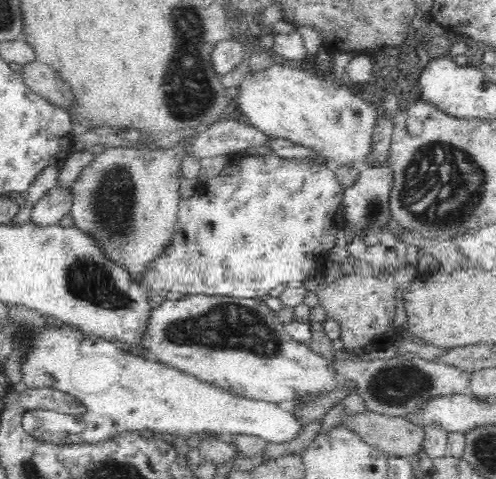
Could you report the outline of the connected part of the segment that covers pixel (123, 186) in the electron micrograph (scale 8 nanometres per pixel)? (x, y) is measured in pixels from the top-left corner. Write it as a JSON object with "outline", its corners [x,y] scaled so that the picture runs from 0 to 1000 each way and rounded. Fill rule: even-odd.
{"outline":[[[363,296],[343,311],[276,303],[212,305],[212,315],[200,324],[192,322],[188,336],[161,357],[145,382],[149,407],[139,449],[149,457],[149,470],[192,493],[200,514],[216,526],[216,539],[248,551],[276,587],[294,559],[294,549],[319,534],[343,501],[365,415],[359,397],[365,370],[363,340],[373,317]]]}

